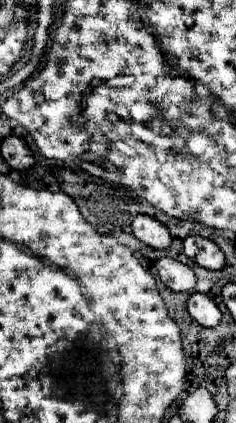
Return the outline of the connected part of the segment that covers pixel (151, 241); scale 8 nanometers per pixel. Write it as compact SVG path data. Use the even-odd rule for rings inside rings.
M145 214L135 216L131 222L131 228L133 228L133 236L151 248L169 248L171 246L169 230L151 216L145 216Z

